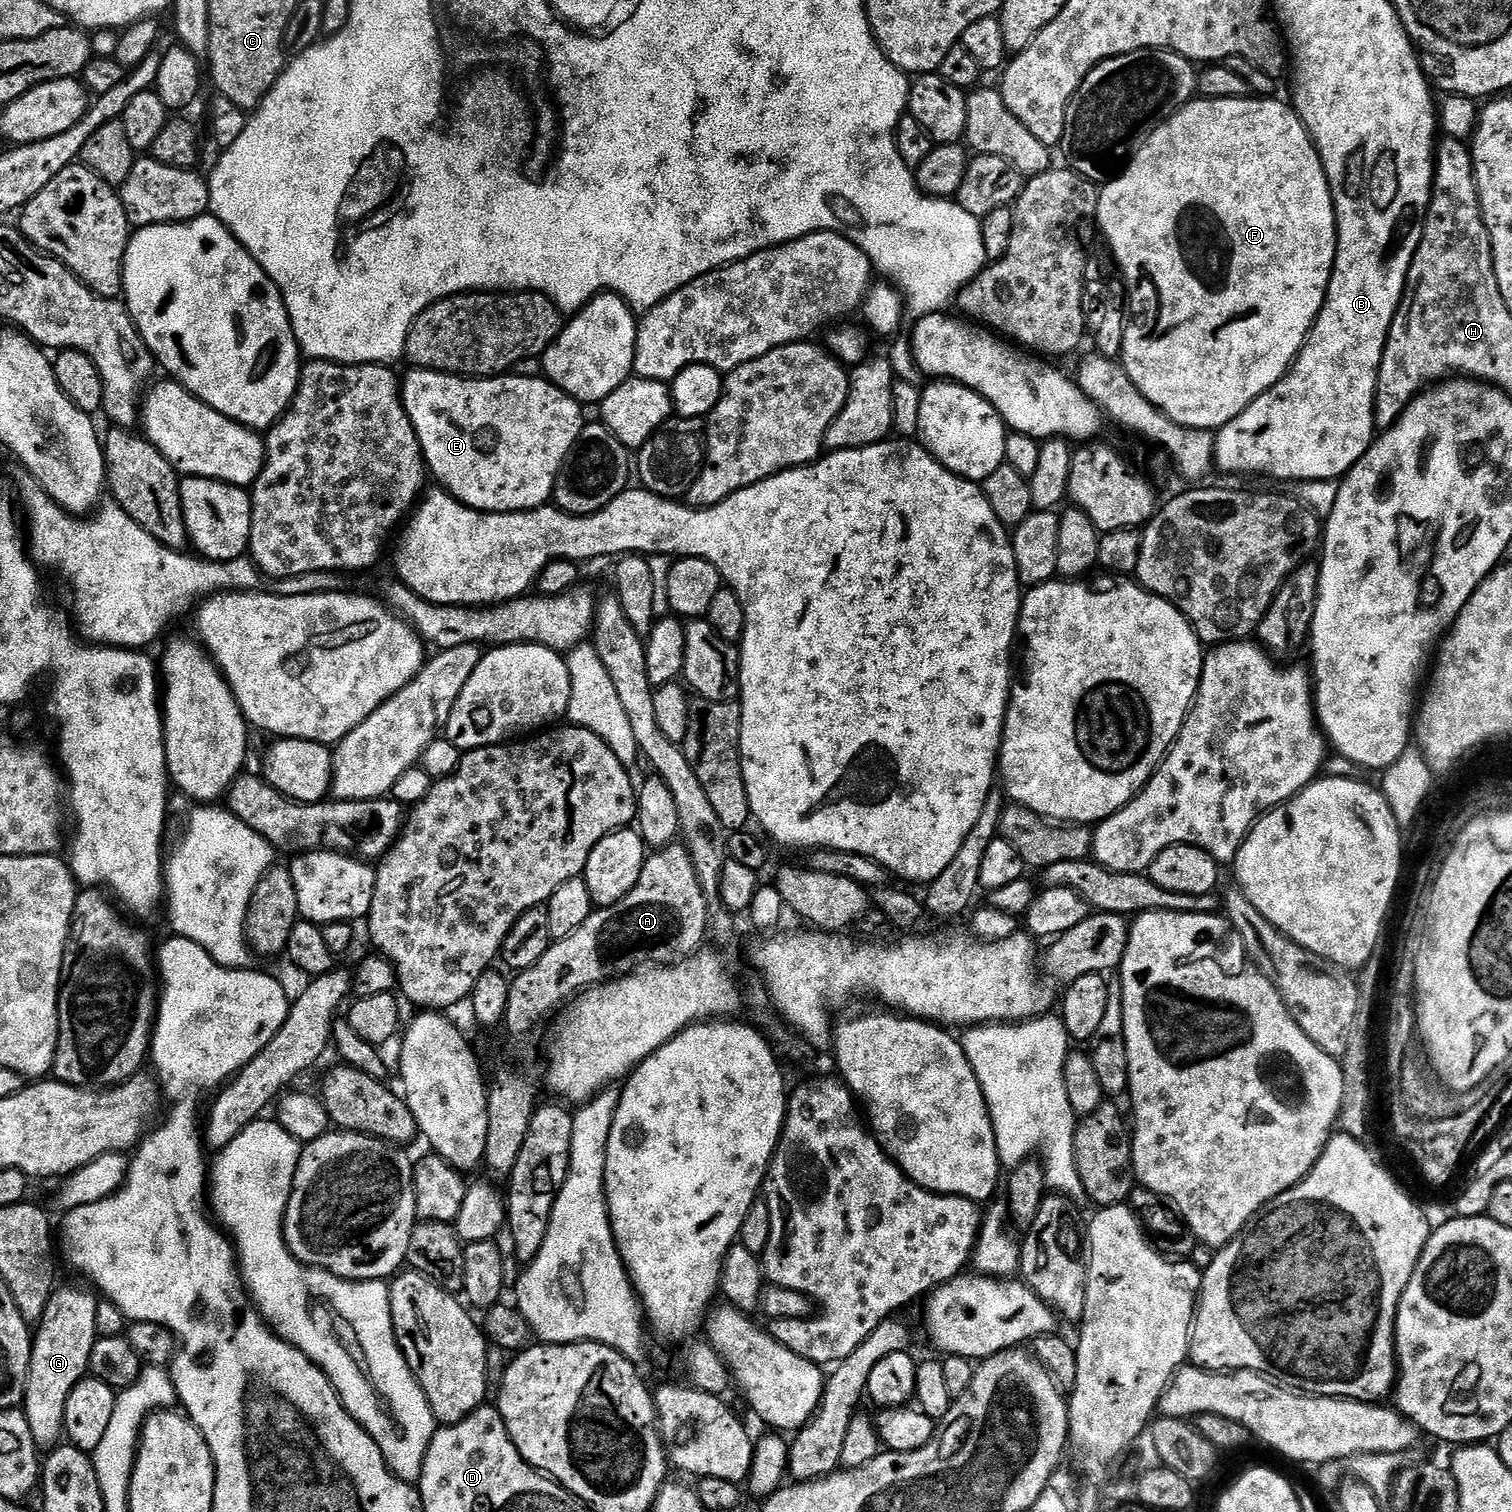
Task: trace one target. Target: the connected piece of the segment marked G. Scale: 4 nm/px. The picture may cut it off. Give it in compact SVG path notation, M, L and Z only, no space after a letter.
M64 1288L61 1290L53 1291L52 1297L48 1300L48 1305L46 1306L46 1310L44 1311L43 1316L40 1317L38 1321L38 1327L40 1329L35 1329L34 1339L32 1341L32 1360L28 1364L28 1371L26 1373L26 1391L24 1394L24 1402L22 1405L22 1411L24 1415L27 1417L29 1424L37 1433L40 1432L52 1432L61 1427L62 1421L64 1419L64 1403L66 1402L66 1398L68 1397L68 1392L73 1388L80 1380L85 1379L86 1373L89 1371L90 1365L88 1359L90 1358L90 1354L92 1353L93 1346L96 1345L98 1339L98 1333L96 1333L96 1300L97 1297L95 1295L87 1296L84 1292L75 1292L72 1288Z

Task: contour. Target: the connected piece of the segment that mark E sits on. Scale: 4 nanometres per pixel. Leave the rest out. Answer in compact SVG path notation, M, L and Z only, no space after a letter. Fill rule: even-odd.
M412 370L412 373L408 377L403 377L402 380L402 399L404 402L404 410L407 412L408 416L412 420L412 428L416 431L416 439L421 442L427 442L426 444L426 464L430 469L431 475L432 472L441 480L443 487L446 489L448 495L453 496L455 500L459 500L461 504L466 505L468 508L476 508L479 512L527 512L530 508L542 508L549 503L548 500L552 496L552 487L556 484L556 475L560 472L560 467L564 464L564 459L571 457L573 455L576 441L580 438L580 432L584 429L586 423L586 417L583 416L580 411L582 411L582 405L579 400L573 398L573 396L568 396L561 390L561 388L556 387L551 380L547 378L539 378L540 380L535 380L532 376L512 376L516 374L497 374L491 378L465 378L463 376L449 376L446 372L430 372L427 370Z

